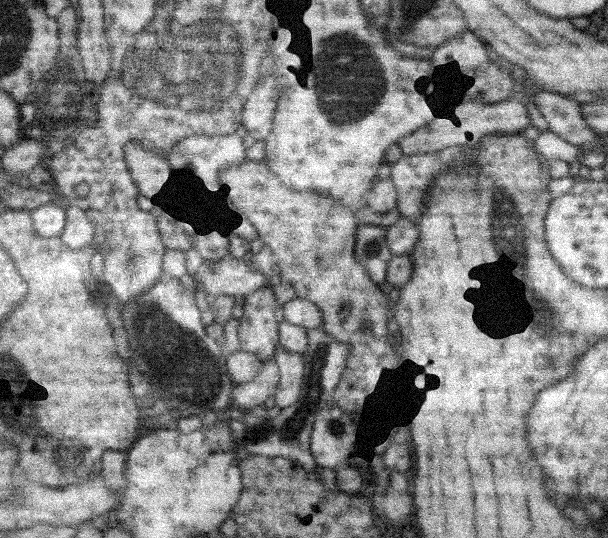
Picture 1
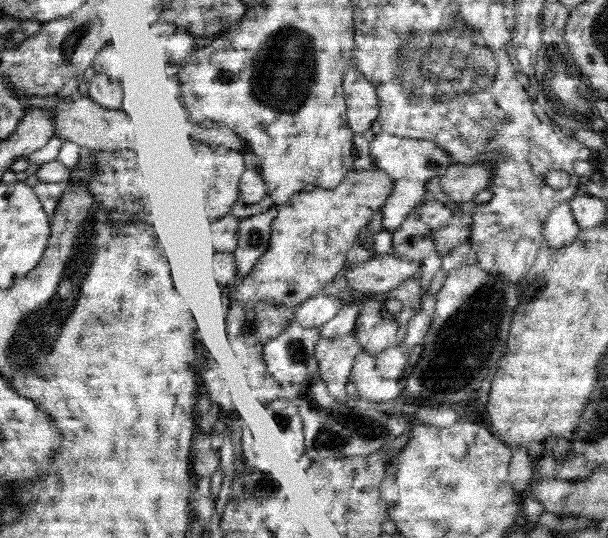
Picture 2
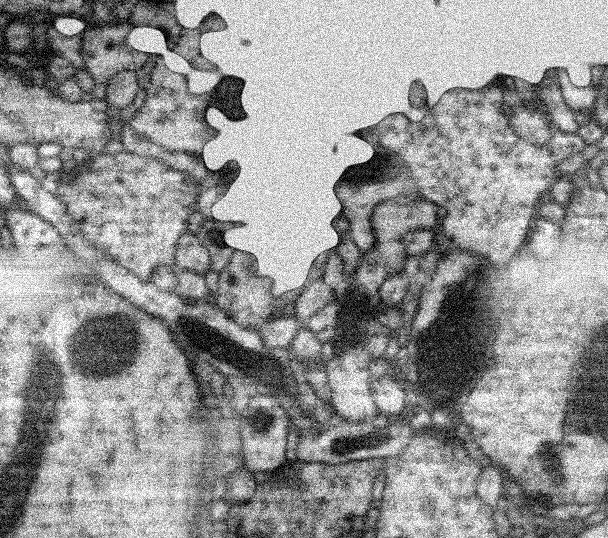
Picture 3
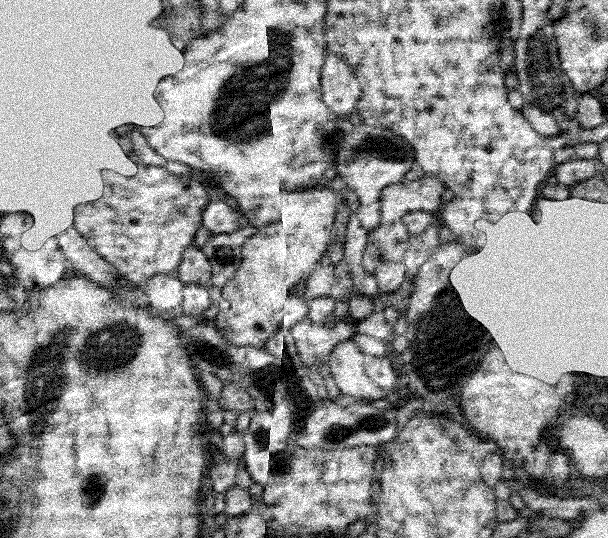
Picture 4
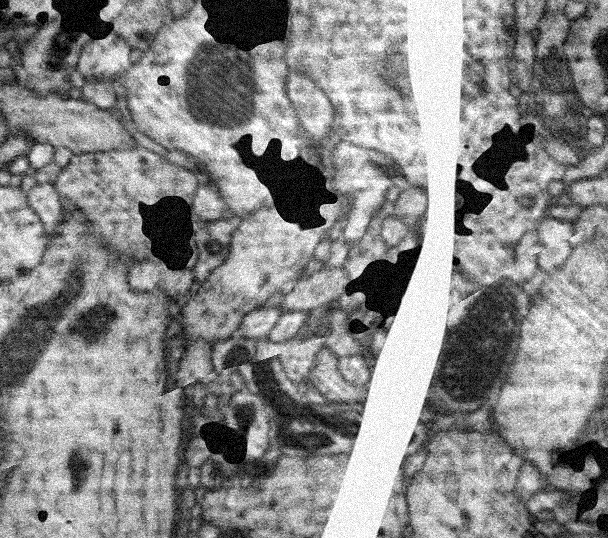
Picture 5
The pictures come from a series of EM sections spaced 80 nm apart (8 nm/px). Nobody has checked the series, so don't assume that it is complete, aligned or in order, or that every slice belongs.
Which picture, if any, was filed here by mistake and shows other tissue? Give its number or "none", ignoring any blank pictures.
none

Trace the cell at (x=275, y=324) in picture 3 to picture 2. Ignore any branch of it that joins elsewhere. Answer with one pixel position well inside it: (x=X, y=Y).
(x=314, y=313)

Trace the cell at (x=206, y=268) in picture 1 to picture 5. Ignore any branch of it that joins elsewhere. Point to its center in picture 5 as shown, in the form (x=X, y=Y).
(x=326, y=286)

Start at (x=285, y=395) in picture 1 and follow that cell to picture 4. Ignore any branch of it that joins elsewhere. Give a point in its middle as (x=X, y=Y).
(x=314, y=343)

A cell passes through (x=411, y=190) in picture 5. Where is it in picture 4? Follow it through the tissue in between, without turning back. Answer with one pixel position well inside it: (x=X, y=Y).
(x=388, y=244)

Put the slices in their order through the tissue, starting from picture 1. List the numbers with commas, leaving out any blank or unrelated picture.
1, 2, 5, 4, 3

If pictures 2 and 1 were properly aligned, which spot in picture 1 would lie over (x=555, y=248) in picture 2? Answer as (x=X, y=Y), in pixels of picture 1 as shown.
(x=83, y=260)

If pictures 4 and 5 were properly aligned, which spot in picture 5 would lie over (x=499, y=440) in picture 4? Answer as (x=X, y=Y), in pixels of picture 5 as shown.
(x=529, y=454)

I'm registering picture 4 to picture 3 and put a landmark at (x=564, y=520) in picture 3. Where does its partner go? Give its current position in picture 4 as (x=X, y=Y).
(x=564, y=505)

